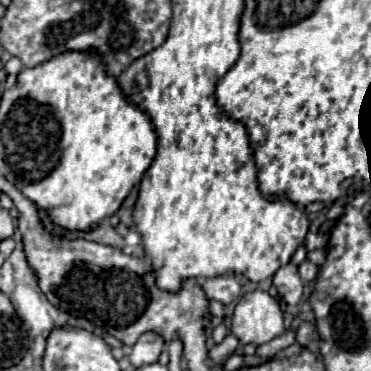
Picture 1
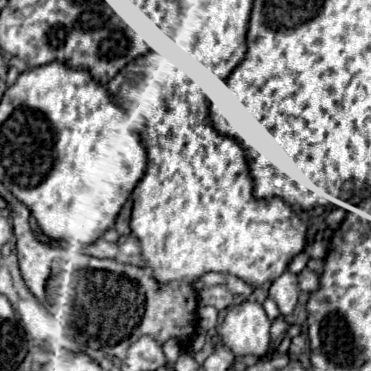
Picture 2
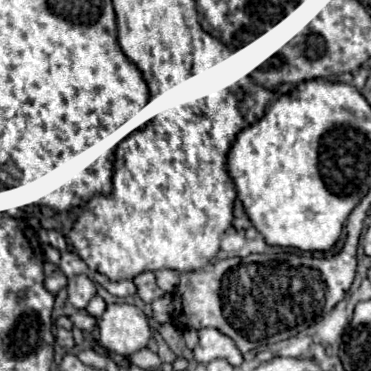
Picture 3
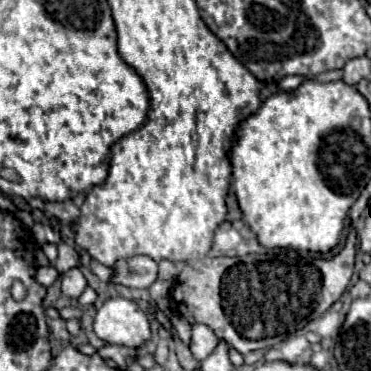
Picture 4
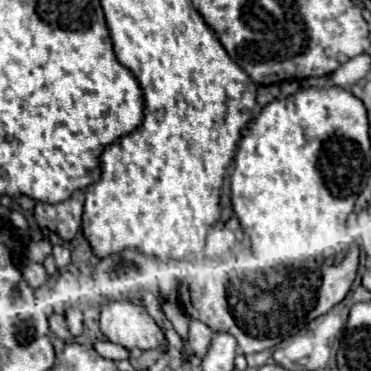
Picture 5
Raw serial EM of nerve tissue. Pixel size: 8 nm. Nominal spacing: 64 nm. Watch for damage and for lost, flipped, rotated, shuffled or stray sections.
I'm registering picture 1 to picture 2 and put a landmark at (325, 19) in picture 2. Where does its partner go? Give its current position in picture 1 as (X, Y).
(322, 20)

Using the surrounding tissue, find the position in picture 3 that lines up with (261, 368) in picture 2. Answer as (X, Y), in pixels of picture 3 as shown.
(106, 365)

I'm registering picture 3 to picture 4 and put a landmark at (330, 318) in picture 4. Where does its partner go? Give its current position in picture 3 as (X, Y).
(332, 322)

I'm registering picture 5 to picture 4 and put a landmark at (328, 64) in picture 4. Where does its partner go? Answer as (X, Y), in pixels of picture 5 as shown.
(325, 65)

